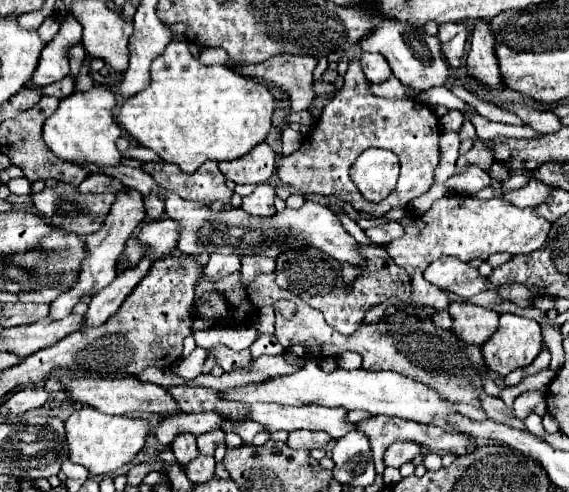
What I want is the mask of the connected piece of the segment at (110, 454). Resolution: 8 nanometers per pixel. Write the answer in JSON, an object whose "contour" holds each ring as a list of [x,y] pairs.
{"contour":[[[82,406],[66,420],[70,460],[86,466],[92,476],[112,474],[126,462],[130,462],[144,448],[148,434],[150,434],[150,426],[148,426],[148,420],[144,420],[144,418],[108,416],[90,406]]]}

